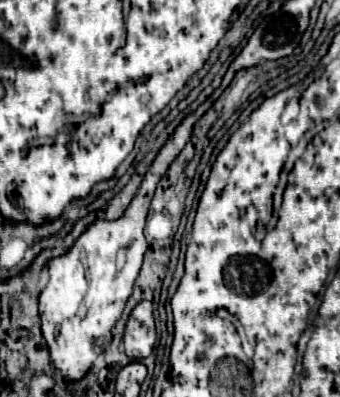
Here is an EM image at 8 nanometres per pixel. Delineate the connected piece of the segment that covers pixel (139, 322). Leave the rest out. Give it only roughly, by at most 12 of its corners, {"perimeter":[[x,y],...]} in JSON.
{"perimeter":[[152,304],[130,312],[122,342],[126,356],[150,356],[156,340]]}

